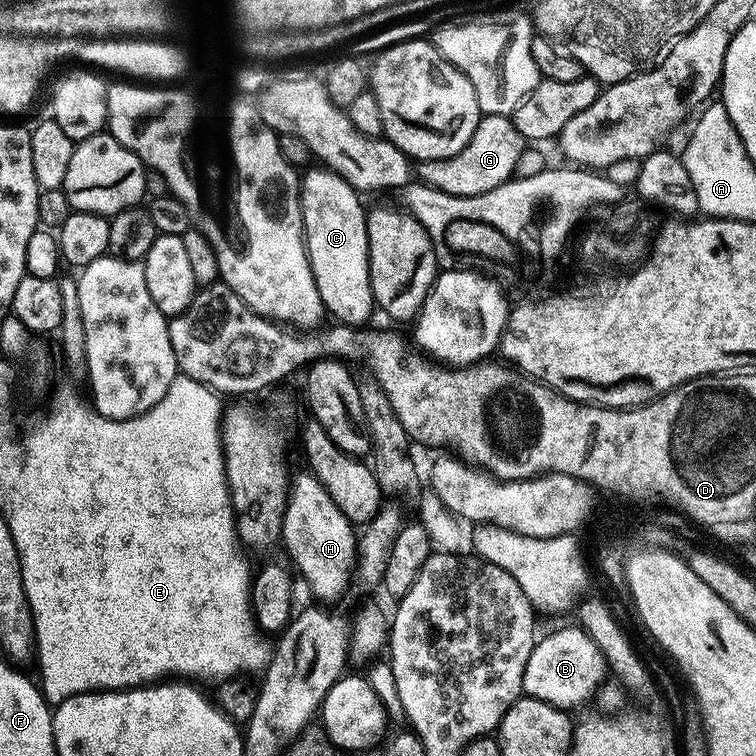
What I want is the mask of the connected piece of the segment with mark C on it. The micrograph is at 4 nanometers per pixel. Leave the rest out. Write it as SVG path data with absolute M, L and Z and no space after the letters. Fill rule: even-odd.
M318 166L313 172L304 172L302 176L302 195L304 198L304 225L308 241L308 257L312 266L318 292L322 294L324 307L332 312L341 324L364 326L372 316L372 308L377 307L372 293L370 278L370 260L368 256L368 212L362 201L361 193L345 176L328 166Z

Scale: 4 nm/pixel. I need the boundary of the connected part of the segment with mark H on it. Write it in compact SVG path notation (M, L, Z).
M305 470L291 477L288 490L288 501L284 511L284 521L280 531L280 540L286 551L292 555L292 560L296 563L295 571L304 575L304 580L308 583L308 588L317 596L317 601L332 602L344 592L344 587L354 580L354 569L356 568L356 545L358 543L358 532L351 520L338 510L334 504L334 498L326 492L326 486L322 484L315 473L311 470Z

